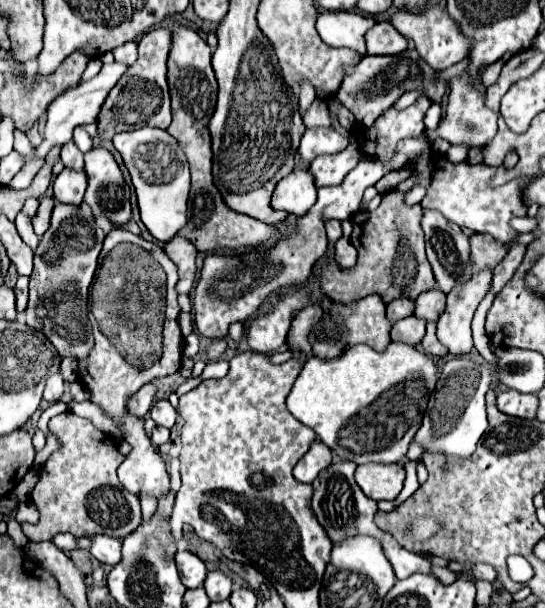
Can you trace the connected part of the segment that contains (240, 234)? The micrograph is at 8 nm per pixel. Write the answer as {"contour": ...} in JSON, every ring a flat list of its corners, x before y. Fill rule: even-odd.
{"contour":[[174,25,172,29,172,53,168,57,168,85,172,97,172,125,168,133,178,141,180,149,184,151,190,173,192,173,192,189,188,201,188,223,180,229,178,235,190,239,194,247,204,255,222,255,224,251,248,253,248,249,262,247,268,239,280,235,280,229,274,225,266,225,254,217,242,215,232,211,212,179,212,137,208,131,210,117,216,107,216,93,218,85,214,79,214,71,210,65,212,51,208,43,192,29]]}

